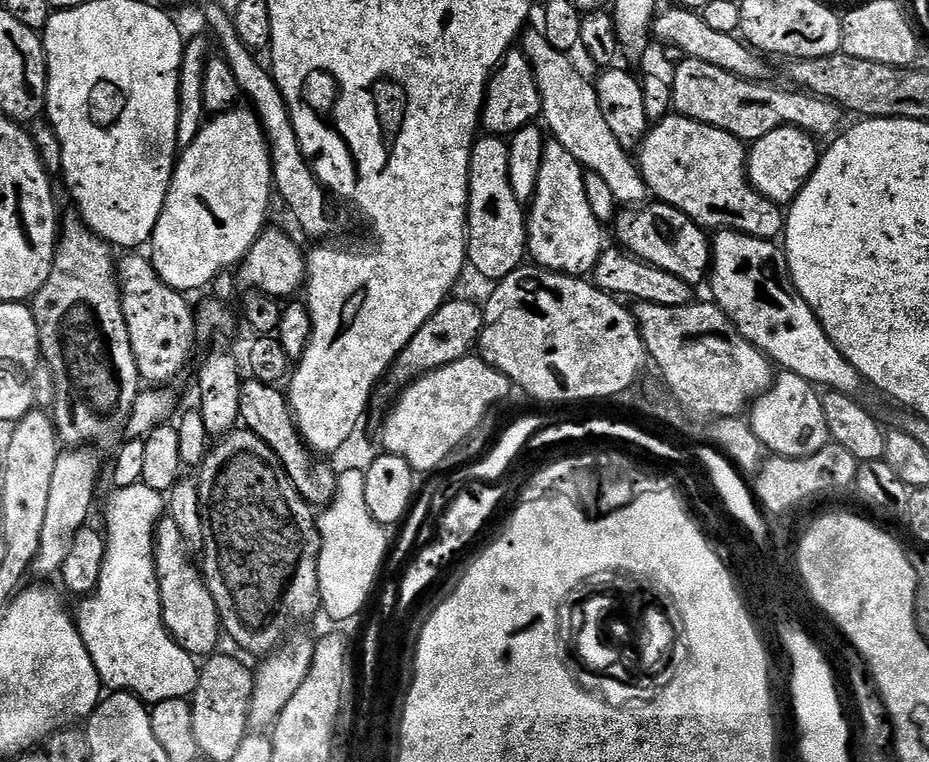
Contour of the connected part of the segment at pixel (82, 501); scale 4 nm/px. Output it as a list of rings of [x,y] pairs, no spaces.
[[[88,446],[73,447],[61,451],[54,462],[54,478],[50,478],[50,502],[46,506],[46,523],[42,525],[42,542],[38,542],[38,554],[32,563],[31,573],[38,576],[57,575],[66,562],[66,554],[74,546],[78,530],[89,523],[92,503],[96,500],[96,479],[100,476],[100,460]]]

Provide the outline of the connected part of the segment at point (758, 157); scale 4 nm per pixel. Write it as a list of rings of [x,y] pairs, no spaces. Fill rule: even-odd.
[[[779,128],[751,145],[748,154],[748,179],[767,200],[781,206],[791,205],[814,174],[822,155],[817,141],[800,128]]]

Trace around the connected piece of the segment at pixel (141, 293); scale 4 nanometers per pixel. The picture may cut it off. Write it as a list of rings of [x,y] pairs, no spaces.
[[[124,254],[118,260],[118,281],[122,314],[130,334],[130,345],[134,362],[137,364],[139,379],[148,386],[160,386],[163,380],[172,380],[184,368],[192,343],[198,333],[198,316],[188,305],[189,297],[174,290],[158,278],[151,259],[147,255]]]

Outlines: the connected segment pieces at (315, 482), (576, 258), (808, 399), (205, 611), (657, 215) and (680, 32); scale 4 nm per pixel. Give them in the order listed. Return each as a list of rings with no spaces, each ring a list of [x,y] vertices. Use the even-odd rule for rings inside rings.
[[[251,378],[245,379],[241,390],[240,420],[243,427],[258,434],[258,438],[262,438],[262,442],[266,442],[270,450],[274,450],[302,499],[313,506],[331,505],[336,497],[337,469],[332,469],[324,461],[327,459],[321,458],[305,444],[300,436],[300,429],[296,427],[296,417],[292,414],[292,406],[287,395],[279,387],[263,384]]]
[[[555,142],[545,143],[542,166],[536,183],[536,193],[532,196],[530,207],[526,212],[528,225],[527,255],[531,259],[533,256],[536,259],[533,261],[541,268],[548,268],[551,272],[565,272],[568,276],[583,277],[595,269],[598,258],[604,252],[606,247],[604,230],[606,228],[590,210],[590,203],[586,198],[584,175],[584,167],[580,165],[578,158],[574,158],[574,154],[570,154],[570,150],[566,150],[566,146]]]
[[[781,371],[773,379],[773,384],[767,389],[765,395],[753,401],[750,413],[748,418],[752,426],[752,433],[773,455],[809,456],[831,443],[823,399],[811,383],[796,373]]]
[[[164,518],[155,531],[156,574],[160,578],[160,601],[164,624],[182,650],[197,658],[207,658],[217,651],[222,637],[218,606],[210,594],[199,567],[192,565],[190,549],[178,525]]]
[[[648,202],[635,210],[624,210],[615,217],[616,236],[619,247],[627,250],[638,260],[645,260],[650,266],[658,266],[658,270],[666,270],[666,274],[674,274],[674,278],[682,278],[682,282],[699,286],[707,281],[712,266],[712,240],[709,233],[694,223],[684,212],[663,202]]]
[[[677,6],[669,12],[661,11],[655,17],[654,36],[665,40],[665,45],[672,45],[685,52],[687,59],[710,62],[710,66],[719,66],[743,80],[755,80],[764,82],[768,77],[769,61],[761,53],[753,50],[739,35],[715,31],[708,26],[699,11]],[[765,60],[765,61],[764,61]]]

